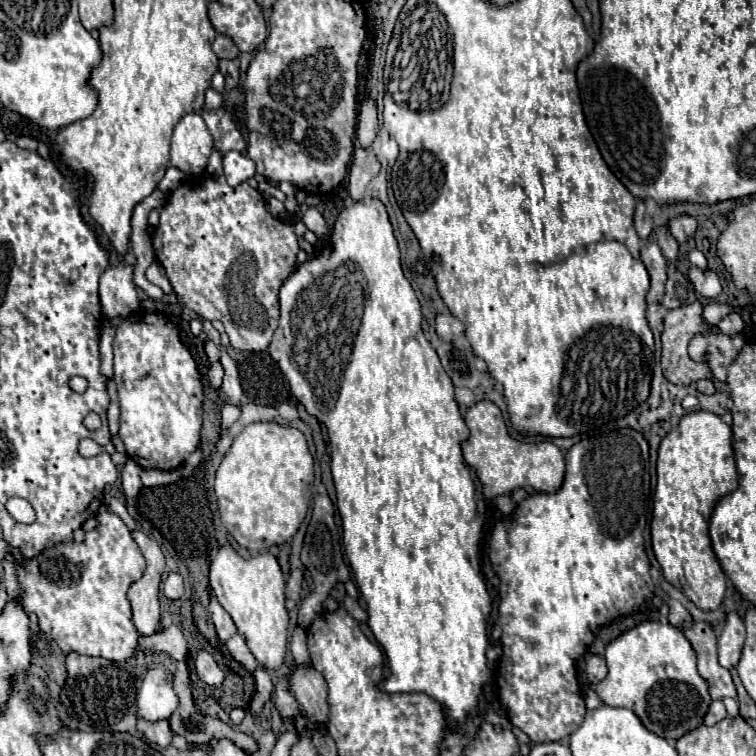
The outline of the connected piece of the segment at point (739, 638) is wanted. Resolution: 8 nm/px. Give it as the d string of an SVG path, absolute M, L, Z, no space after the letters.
M736 611L728 613L726 625L718 637L718 659L722 667L730 669L738 665L744 639L746 639L746 629L744 629L742 619L738 617Z

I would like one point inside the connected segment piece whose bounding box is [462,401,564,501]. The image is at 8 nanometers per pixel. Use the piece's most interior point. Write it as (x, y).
(502, 464)

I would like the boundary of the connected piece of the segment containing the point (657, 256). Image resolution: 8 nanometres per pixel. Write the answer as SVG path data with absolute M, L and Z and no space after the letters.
M650 241L642 247L640 251L640 257L648 269L648 275L650 275L650 291L646 295L646 301L648 303L662 303L662 297L664 297L664 283L666 283L666 267L668 267L668 261L666 257L662 255L658 243Z

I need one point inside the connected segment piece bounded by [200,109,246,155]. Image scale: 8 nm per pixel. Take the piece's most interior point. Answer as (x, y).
(226, 137)

